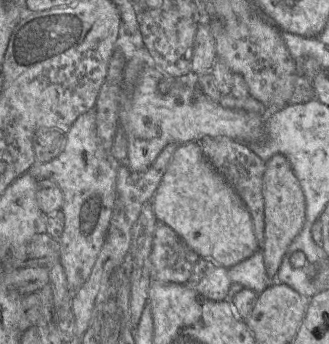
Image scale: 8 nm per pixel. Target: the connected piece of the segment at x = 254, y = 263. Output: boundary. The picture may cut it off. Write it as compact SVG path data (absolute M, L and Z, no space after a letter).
M261 250L228 268L228 276L232 283L241 284L245 288L252 289L257 294L264 291L272 282L267 275Z

